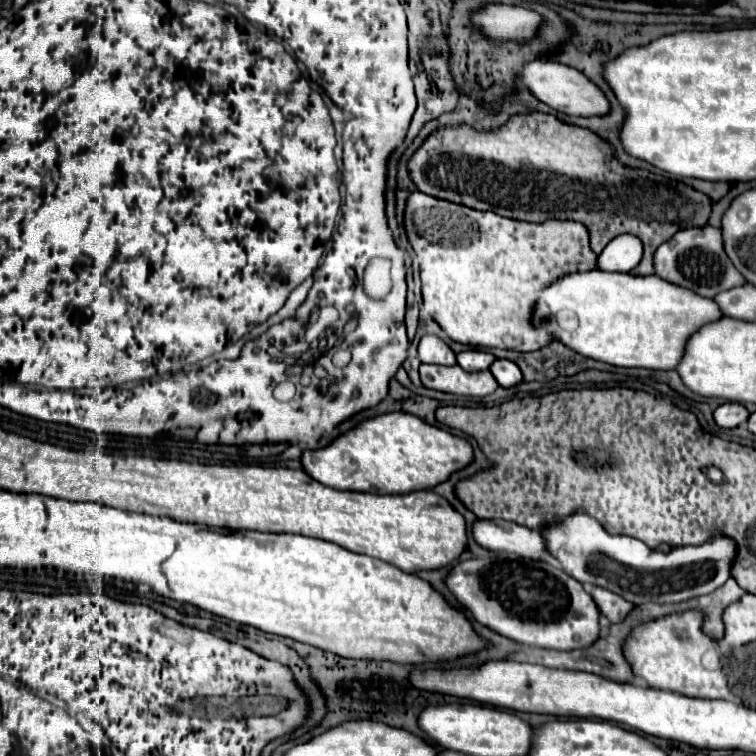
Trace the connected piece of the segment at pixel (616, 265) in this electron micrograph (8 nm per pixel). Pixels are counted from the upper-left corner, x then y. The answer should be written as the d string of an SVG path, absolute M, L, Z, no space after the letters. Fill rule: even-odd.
M632 234L616 236L598 256L596 268L610 272L630 272L642 258L642 242Z

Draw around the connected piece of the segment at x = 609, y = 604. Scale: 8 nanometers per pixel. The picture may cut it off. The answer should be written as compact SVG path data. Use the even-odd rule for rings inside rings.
M594 588L592 598L604 618L608 618L612 624L622 624L624 618L634 610L634 604L626 602L622 596L616 596L614 592L608 592L604 588Z

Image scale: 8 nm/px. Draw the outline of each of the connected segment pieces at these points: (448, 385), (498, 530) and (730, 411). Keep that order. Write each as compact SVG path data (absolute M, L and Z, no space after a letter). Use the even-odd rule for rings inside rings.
M422 364L420 378L426 388L458 396L488 396L498 388L498 382L490 370L470 374L462 370L458 364L456 366Z
M476 520L472 536L482 548L506 552L518 558L540 560L546 550L540 532L504 520Z
M726 402L714 410L714 420L720 428L736 428L738 424L746 422L750 412L736 402Z

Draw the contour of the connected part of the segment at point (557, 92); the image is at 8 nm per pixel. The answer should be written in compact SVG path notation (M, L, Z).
M552 60L524 62L524 66L518 72L518 78L532 92L532 96L536 96L540 102L548 104L550 108L554 108L558 112L564 112L570 116L586 116L586 118L608 112L608 102L606 102L602 90L596 84L592 84L582 72L578 72L576 68L570 68L566 64L552 62Z

